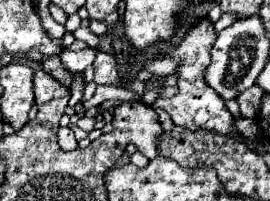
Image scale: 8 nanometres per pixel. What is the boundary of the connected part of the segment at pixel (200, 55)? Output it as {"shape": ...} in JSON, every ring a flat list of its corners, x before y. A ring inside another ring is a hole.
{"shape":[[204,17,184,35,184,39,180,43,170,45,170,49,164,55,170,59,180,59,180,65,176,67,175,74,178,78,178,95,174,95,170,99,158,97,154,101,153,107,164,109,172,117,174,125,182,125,188,129,214,129,222,135,234,135,236,129,234,129,232,113,226,109,220,95,216,95,216,91,204,81,204,67,208,67,210,49,214,45,214,41,216,41,214,23,208,17]]}

